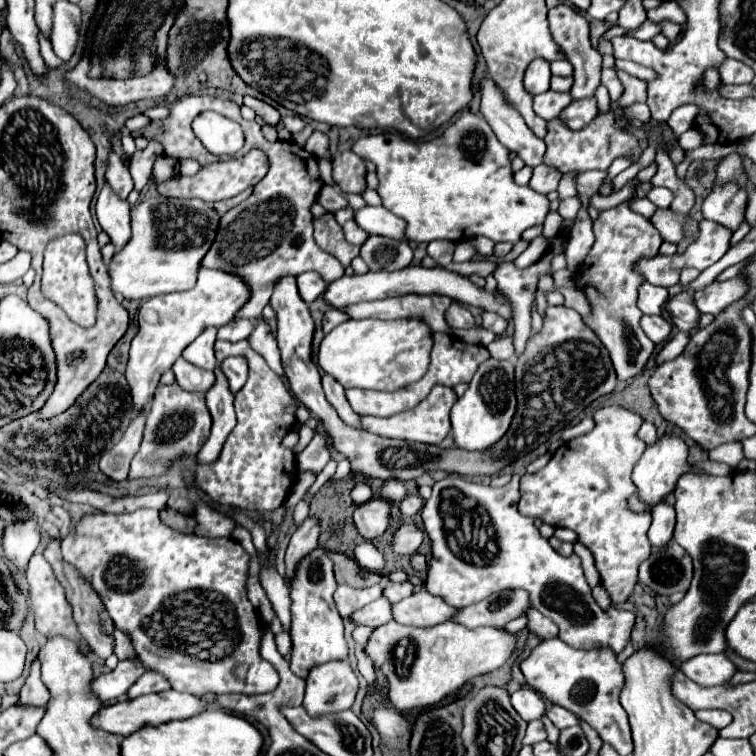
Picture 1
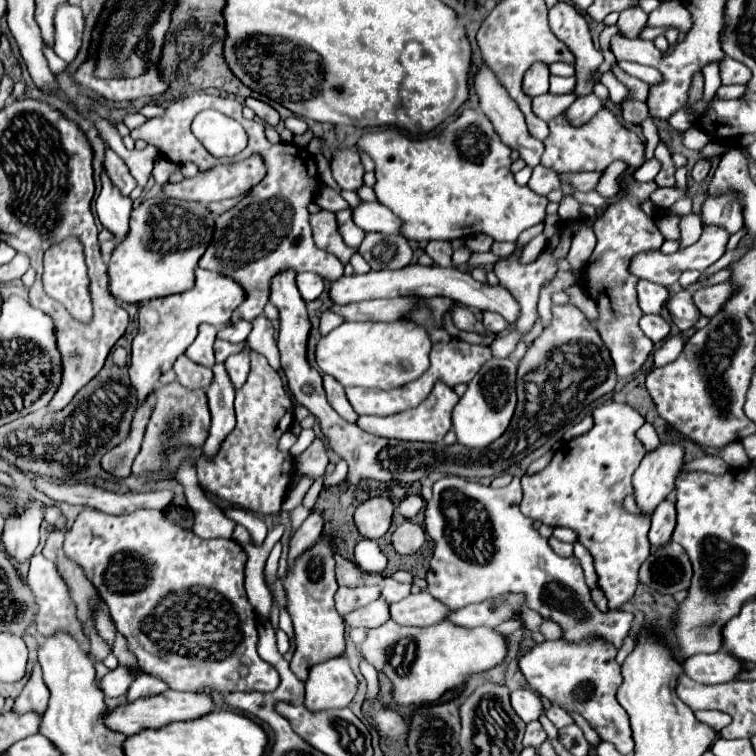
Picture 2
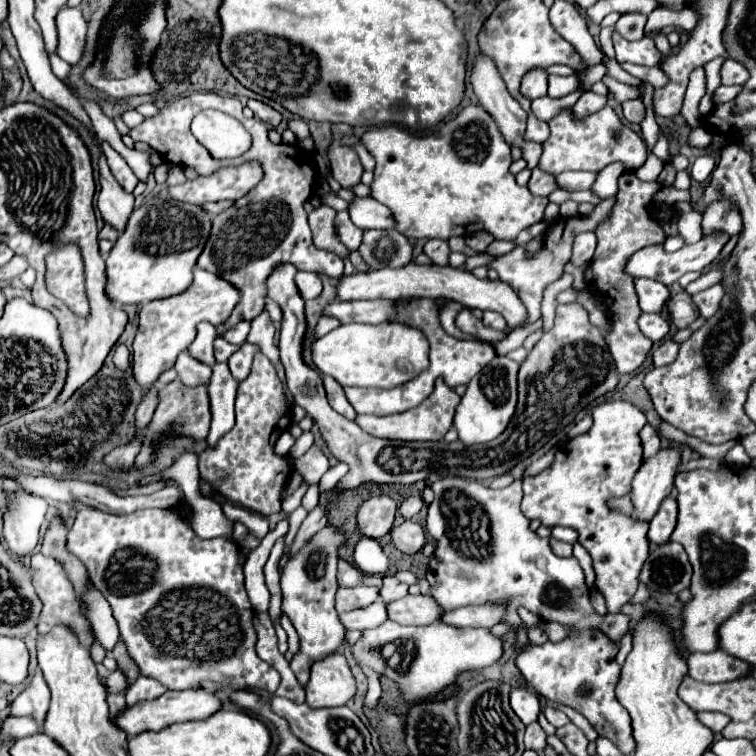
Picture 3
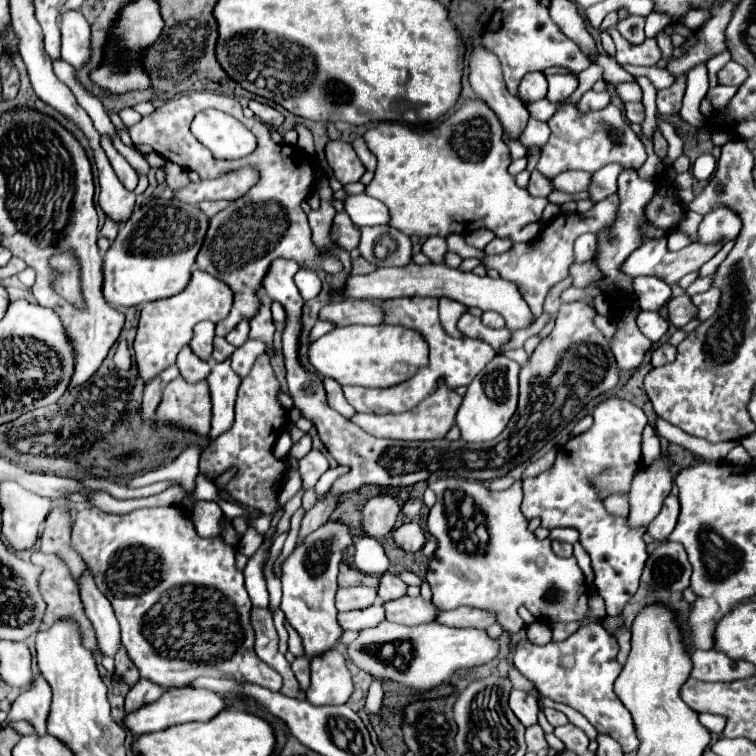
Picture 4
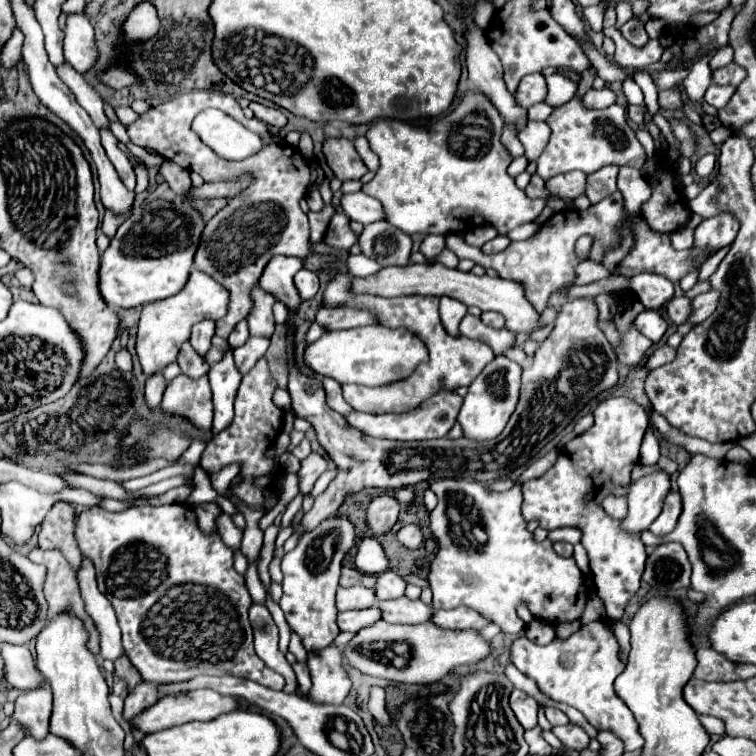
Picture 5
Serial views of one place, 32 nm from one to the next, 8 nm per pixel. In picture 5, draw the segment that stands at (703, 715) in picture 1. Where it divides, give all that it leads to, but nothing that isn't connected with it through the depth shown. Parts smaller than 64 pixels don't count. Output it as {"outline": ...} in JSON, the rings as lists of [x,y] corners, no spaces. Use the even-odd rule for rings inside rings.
{"outline":[[[700,716],[702,726],[706,728],[708,734],[716,734],[716,736],[724,736],[724,722],[720,718],[714,716]]]}

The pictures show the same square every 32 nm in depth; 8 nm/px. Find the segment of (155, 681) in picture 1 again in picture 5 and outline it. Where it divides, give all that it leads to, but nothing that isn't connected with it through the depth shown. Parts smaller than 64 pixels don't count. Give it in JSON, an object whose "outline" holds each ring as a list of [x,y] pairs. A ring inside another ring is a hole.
{"outline":[[[142,682],[140,686],[136,686],[128,696],[126,696],[126,702],[124,702],[124,720],[130,722],[134,720],[142,710],[150,708],[152,704],[158,702],[158,690],[154,684],[150,682]]]}

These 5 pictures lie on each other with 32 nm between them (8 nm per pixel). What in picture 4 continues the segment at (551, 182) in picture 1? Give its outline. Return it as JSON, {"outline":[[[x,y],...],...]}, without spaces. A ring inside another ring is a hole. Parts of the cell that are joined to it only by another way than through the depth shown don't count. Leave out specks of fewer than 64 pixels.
{"outline":[[[534,170],[532,172],[532,178],[530,178],[530,184],[526,186],[526,190],[528,190],[530,196],[544,196],[546,198],[552,192],[552,184],[538,170]]]}

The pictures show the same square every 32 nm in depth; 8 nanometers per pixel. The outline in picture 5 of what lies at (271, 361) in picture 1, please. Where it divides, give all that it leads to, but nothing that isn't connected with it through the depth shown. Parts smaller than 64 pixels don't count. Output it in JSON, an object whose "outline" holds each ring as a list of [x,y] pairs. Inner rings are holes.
{"outline":[[[260,286],[252,288],[252,312],[248,314],[248,328],[252,336],[272,336],[274,332],[274,314],[272,306],[276,302],[276,296],[262,290]]]}

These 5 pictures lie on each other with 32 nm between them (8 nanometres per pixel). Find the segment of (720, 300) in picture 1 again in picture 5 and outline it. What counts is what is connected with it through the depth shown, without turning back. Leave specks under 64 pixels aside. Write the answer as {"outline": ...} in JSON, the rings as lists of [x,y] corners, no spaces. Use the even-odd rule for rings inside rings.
{"outline":[[[710,290],[710,292],[704,292],[704,294],[696,296],[692,300],[692,316],[686,322],[688,324],[704,322],[716,310],[716,302],[718,302],[718,292],[716,290]]]}

